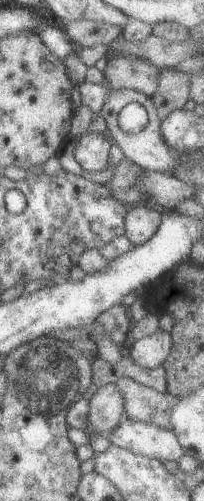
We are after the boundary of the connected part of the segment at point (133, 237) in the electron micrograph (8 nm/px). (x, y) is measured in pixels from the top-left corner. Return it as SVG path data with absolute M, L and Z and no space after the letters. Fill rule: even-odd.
M138 204L128 208L123 219L123 236L133 245L147 242L158 229L161 214L150 204Z

